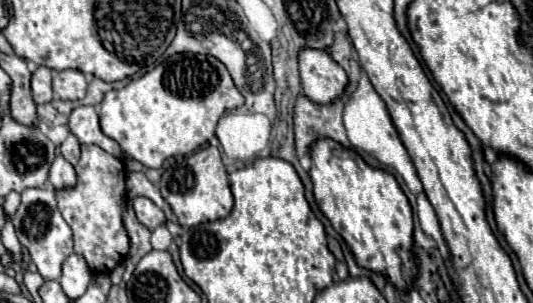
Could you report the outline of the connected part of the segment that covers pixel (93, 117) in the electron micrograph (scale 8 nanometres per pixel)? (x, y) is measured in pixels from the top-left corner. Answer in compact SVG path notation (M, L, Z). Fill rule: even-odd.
M77 107L73 109L71 117L69 117L69 127L71 133L79 139L79 143L93 143L99 145L103 151L121 157L121 147L117 145L117 141L109 139L107 135L103 135L101 127L99 127L99 115L95 111L95 107Z

